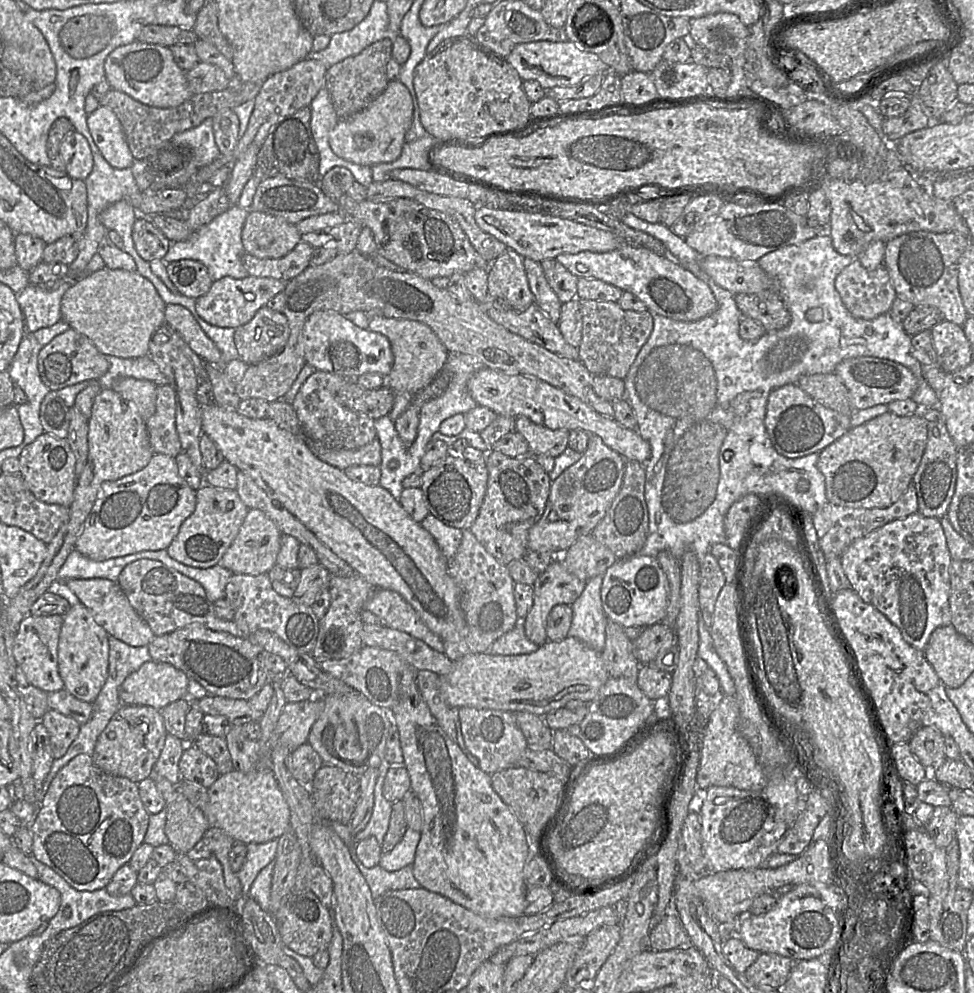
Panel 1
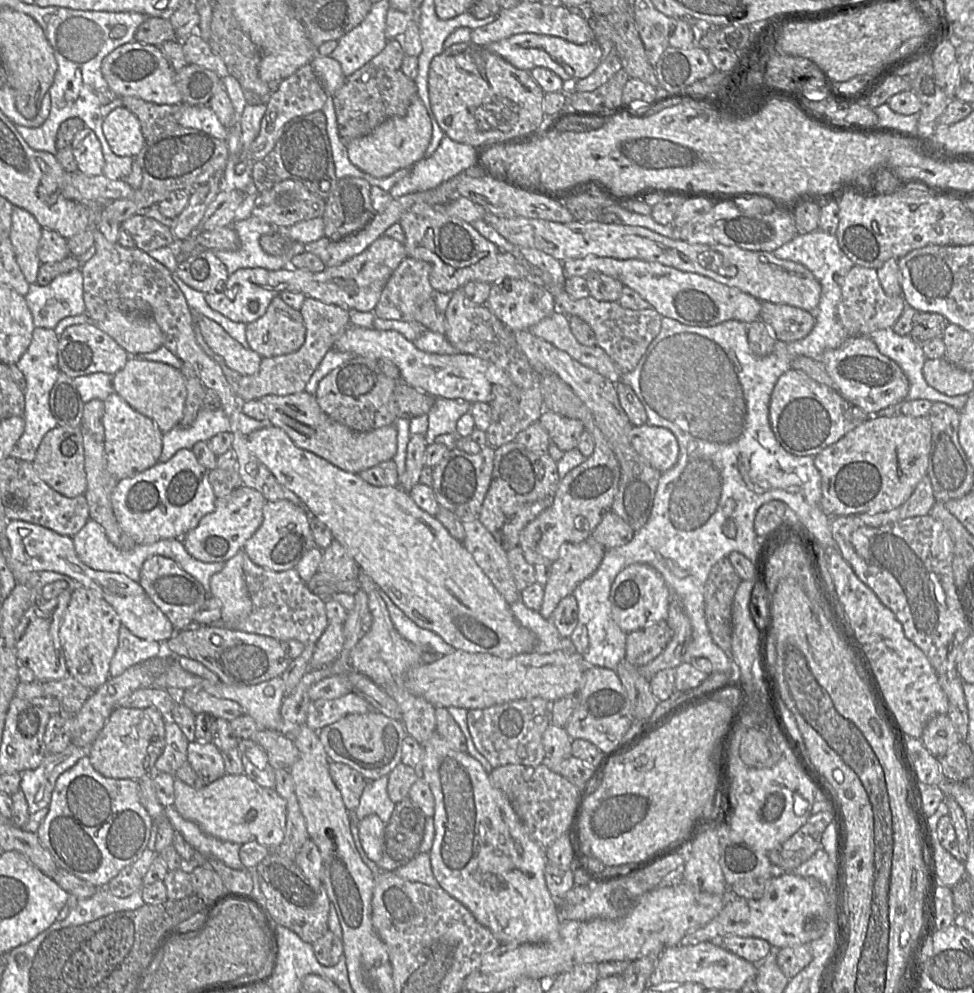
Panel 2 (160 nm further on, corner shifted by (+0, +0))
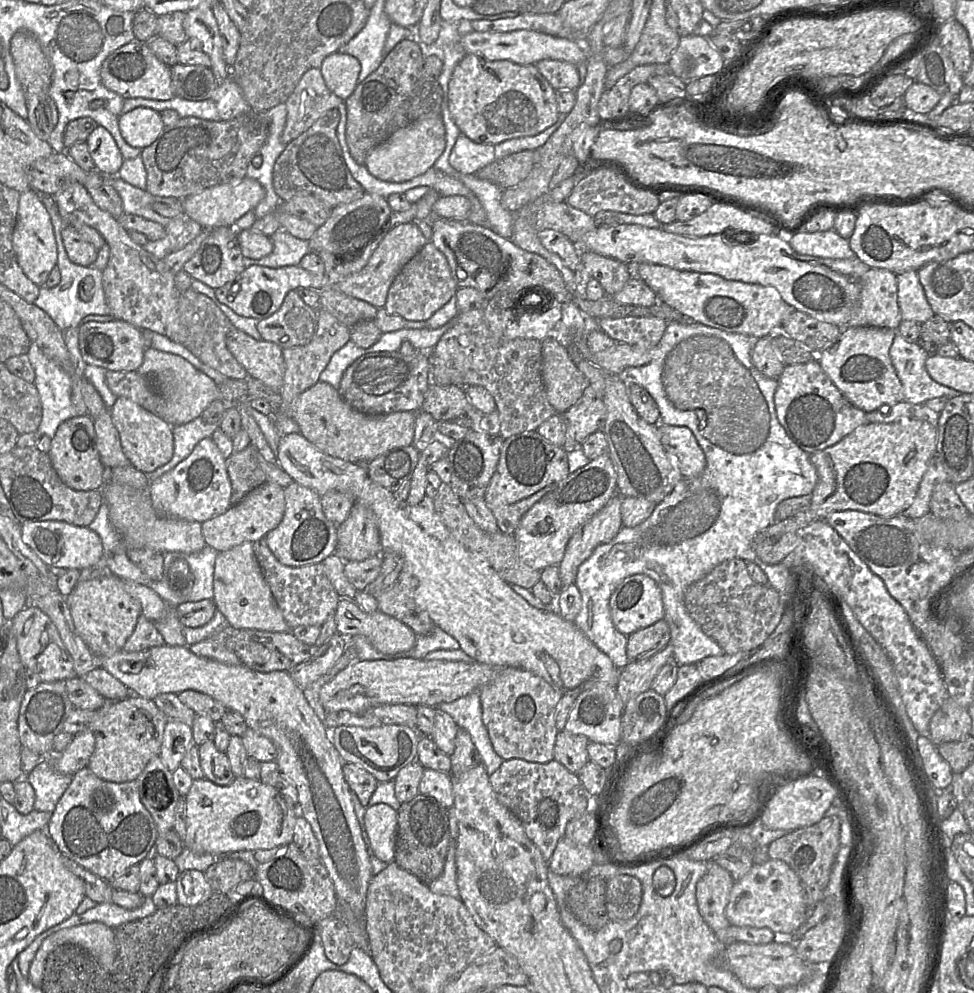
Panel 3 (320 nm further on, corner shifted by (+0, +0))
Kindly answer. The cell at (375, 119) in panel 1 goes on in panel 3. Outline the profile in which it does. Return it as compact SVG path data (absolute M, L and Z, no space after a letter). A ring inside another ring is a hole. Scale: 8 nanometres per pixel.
M425 115L395 132L388 140L374 148L364 166L377 179L400 183L411 180L434 167L446 146L446 131L441 115Z

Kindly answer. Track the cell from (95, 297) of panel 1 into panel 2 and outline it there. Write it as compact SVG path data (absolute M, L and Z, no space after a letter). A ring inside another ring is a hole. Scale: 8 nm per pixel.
M114 310L110 311L103 320L98 322L91 321L91 323L112 337L130 356L152 353L163 345L161 329L150 316L134 316Z

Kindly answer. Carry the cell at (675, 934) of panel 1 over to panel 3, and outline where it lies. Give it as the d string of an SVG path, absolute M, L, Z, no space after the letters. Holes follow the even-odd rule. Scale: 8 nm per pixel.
M769 859L763 864L754 864L740 881L735 881L725 915L733 926L766 927L775 932L778 937L792 936L808 919L806 894L799 877L786 862L778 859Z

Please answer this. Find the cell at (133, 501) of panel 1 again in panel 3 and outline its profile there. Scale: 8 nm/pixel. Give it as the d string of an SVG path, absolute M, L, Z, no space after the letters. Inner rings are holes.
M211 437L205 438L175 468L150 481L149 493L159 516L202 524L225 513L231 506L232 488L226 469L226 458Z

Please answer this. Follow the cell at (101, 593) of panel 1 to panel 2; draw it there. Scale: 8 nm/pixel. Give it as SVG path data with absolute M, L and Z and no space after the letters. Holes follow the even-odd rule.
M9 521L5 529L12 556L33 572L55 572L68 577L75 585L96 592L118 615L122 626L136 637L159 643L167 642L176 632L169 619L149 598L138 582L124 574L96 571L78 558L72 537L24 521Z

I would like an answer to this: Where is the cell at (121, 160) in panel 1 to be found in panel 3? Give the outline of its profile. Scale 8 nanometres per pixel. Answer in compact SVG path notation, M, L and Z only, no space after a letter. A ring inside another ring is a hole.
M137 107L121 114L118 125L123 139L140 149L156 141L164 128L160 113L148 107Z

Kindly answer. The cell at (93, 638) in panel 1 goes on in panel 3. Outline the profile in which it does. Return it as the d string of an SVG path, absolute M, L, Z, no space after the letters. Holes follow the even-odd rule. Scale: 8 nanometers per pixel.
M113 574L77 583L66 598L75 630L96 659L121 650L141 614L140 602L126 591L124 580Z

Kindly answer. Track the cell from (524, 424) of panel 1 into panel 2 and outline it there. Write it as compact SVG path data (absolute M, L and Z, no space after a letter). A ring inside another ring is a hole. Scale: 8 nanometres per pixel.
M544 411L538 422L547 431L551 443L555 444L563 452L575 449L580 435L585 430L581 421L551 411Z

